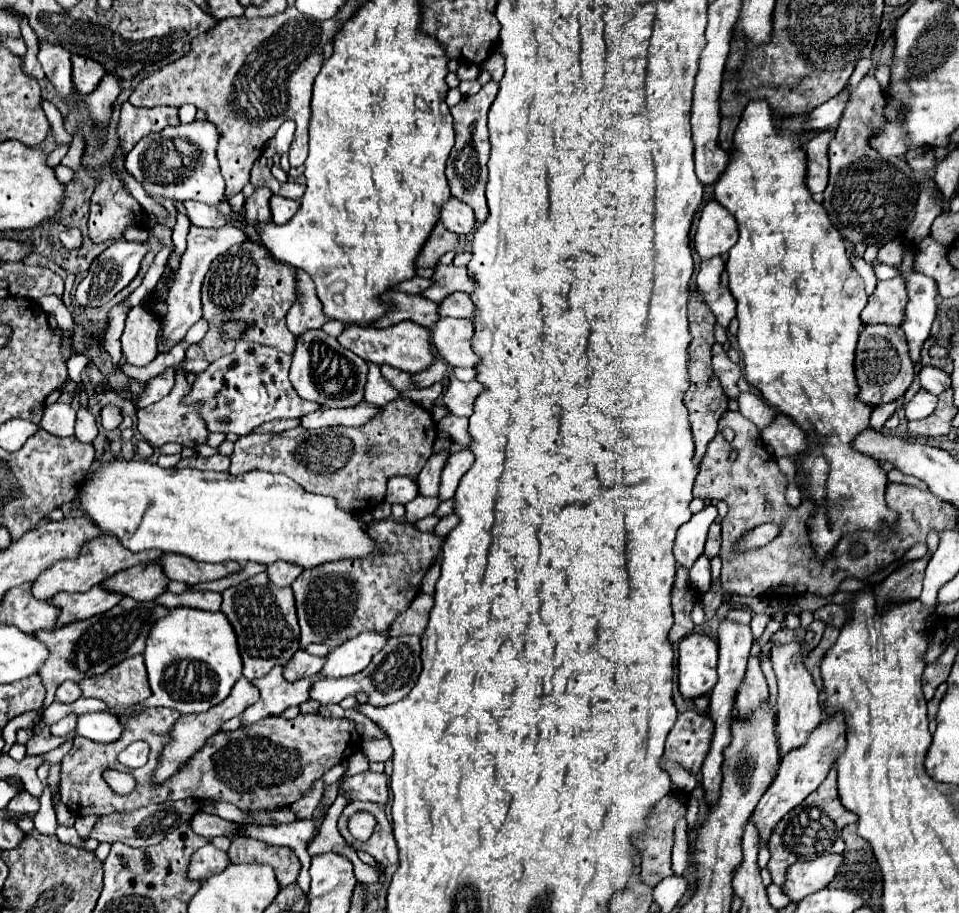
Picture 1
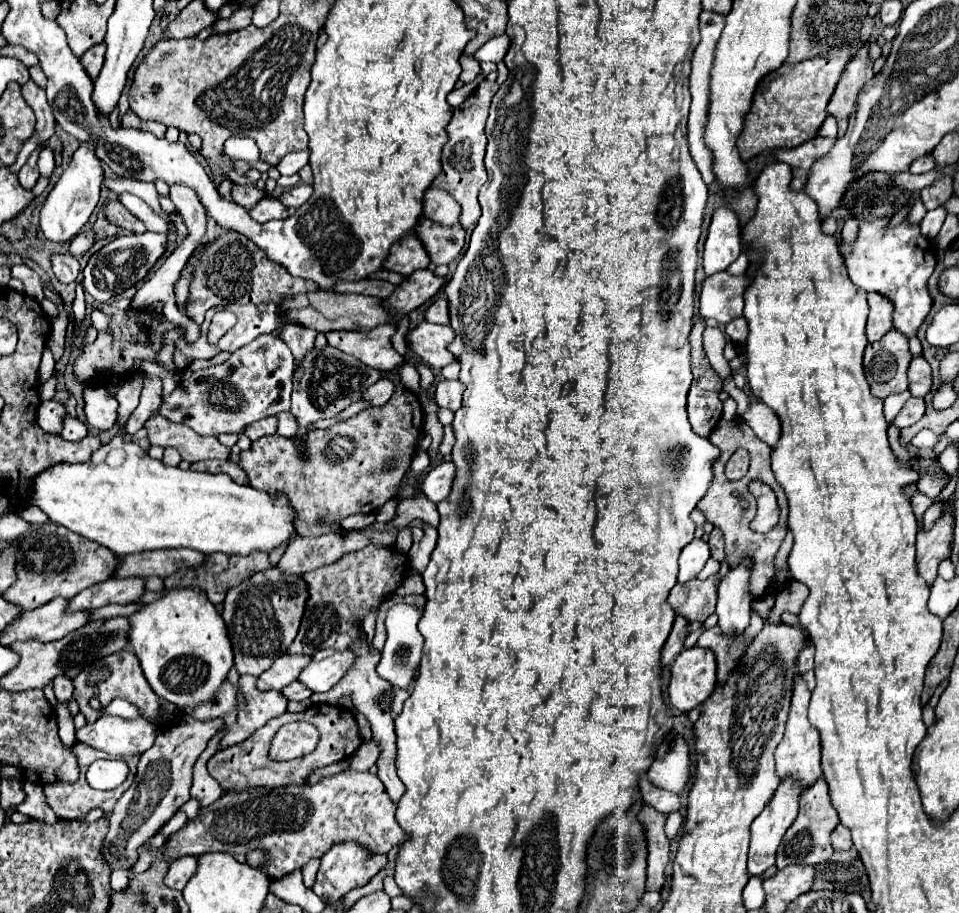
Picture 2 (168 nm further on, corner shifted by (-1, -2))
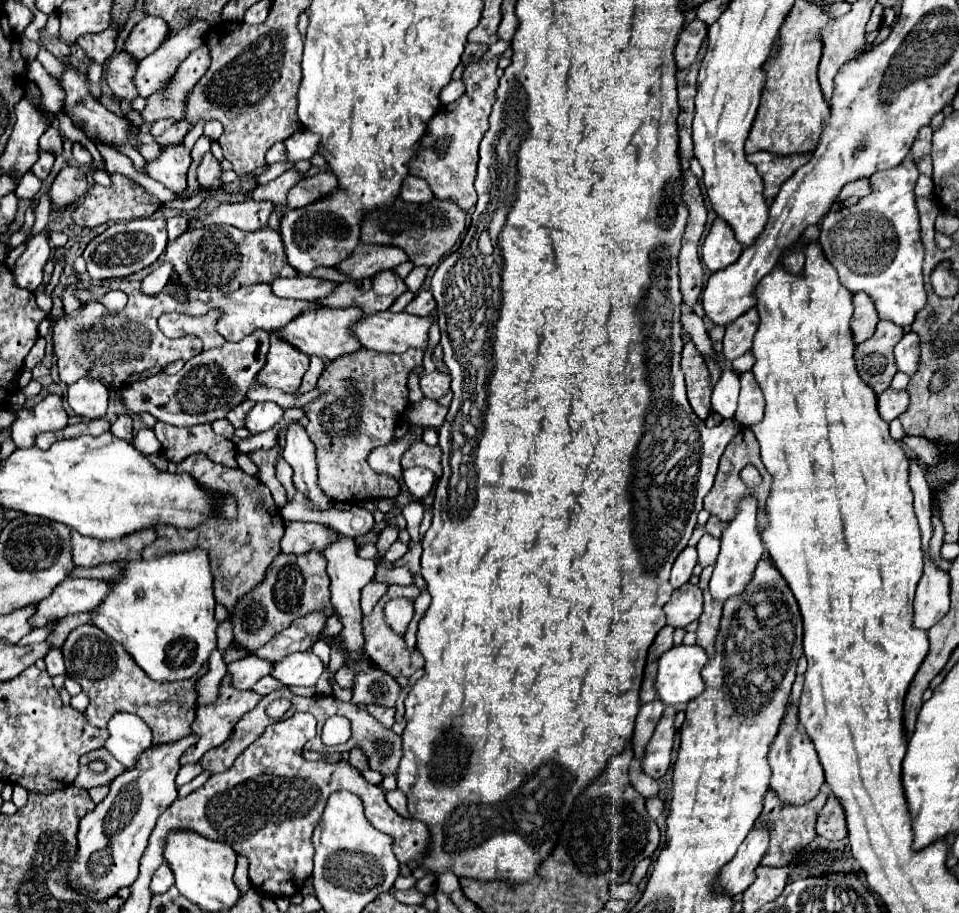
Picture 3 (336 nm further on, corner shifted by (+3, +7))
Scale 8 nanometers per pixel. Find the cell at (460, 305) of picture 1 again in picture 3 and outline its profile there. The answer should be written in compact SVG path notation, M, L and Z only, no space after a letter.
M420 290L418 296L404 308L406 314L414 314L414 316L430 316L430 312L436 308L434 298L428 290Z

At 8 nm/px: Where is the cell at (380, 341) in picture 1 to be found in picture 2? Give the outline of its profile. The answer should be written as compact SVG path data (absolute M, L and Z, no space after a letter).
M392 323L378 325L372 331L332 331L326 333L326 339L336 349L354 355L364 365L394 371L404 363L404 357L392 347L392 335L396 327Z

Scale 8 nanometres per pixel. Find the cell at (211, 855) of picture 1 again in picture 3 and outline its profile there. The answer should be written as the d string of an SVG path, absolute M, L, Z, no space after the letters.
M160 864L158 870L156 870L154 876L152 876L150 892L152 892L152 894L164 894L172 884L174 884L174 880L172 880L172 870L168 868L168 864Z

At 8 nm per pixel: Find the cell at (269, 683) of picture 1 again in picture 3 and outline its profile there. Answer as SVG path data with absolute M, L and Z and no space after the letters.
M228 676L222 678L218 692L220 694L218 694L218 700L214 704L202 704L202 706L196 708L196 718L194 718L194 722L192 722L190 728L192 728L192 734L198 736L198 742L182 754L182 758L180 758L182 764L194 764L194 762L198 762L204 752L208 752L210 748L220 746L224 740L228 740L228 736L232 734L232 726L248 710L252 710L258 704L258 700L262 698L262 696L256 696L252 690L234 690L232 684L230 684L230 680L228 680Z

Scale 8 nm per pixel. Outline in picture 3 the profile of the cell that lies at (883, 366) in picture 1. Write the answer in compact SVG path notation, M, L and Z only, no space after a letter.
M880 320L874 336L856 346L854 360L858 374L876 394L882 394L890 386L898 370L894 362L894 346L902 336L904 330L900 326Z

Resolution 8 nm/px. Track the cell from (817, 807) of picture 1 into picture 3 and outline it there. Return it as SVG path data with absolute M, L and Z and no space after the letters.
M768 790L766 796L764 796L764 810L762 810L762 816L760 816L760 826L766 826L768 828L768 834L770 834L770 844L768 844L768 850L760 862L760 866L786 866L792 856L804 848L814 836L816 836L816 816L818 816L818 810L824 806L824 800L826 800L826 792L822 790L810 804L804 804L800 808L796 806L790 806L790 804L780 804L780 800L776 800L776 792Z

